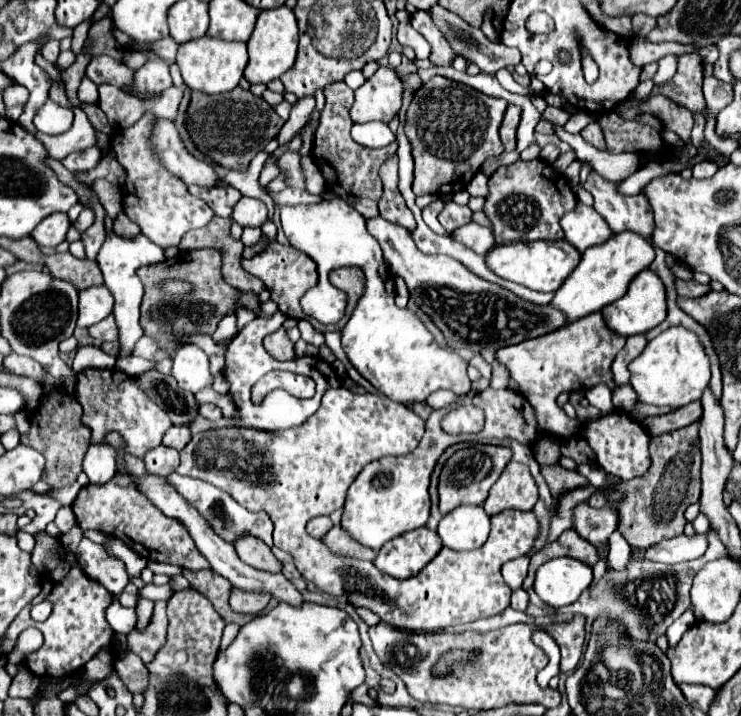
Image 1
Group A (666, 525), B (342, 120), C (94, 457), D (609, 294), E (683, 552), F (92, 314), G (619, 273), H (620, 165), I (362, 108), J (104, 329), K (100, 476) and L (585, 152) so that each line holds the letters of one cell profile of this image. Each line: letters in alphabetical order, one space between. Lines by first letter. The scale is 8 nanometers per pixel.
A
B
C K
D G
E
F
H L
I
J

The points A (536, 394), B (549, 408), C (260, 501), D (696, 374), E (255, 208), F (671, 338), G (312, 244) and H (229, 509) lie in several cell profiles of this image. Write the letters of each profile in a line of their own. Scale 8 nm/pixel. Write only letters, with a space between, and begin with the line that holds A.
A B
C
D F
E
G
H

